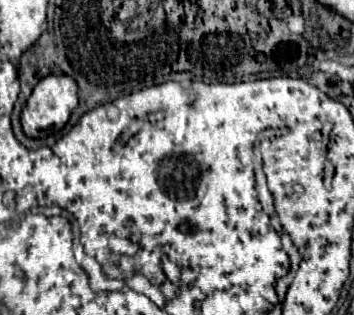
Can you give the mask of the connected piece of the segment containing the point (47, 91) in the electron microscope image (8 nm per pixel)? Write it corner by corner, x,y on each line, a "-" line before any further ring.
46,76
32,90
20,122
28,138
40,138
40,130
58,132
78,106
78,84
68,76

